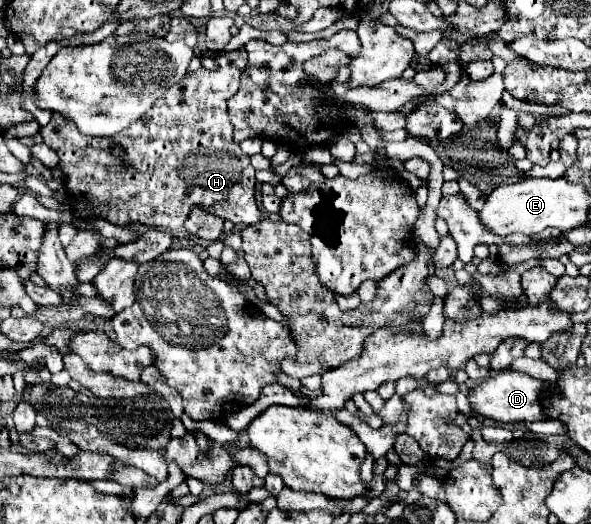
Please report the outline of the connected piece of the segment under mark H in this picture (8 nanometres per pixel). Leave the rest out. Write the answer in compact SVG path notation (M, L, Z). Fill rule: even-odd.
M244 47L236 51L218 53L214 57L218 69L216 71L188 71L176 87L162 91L160 99L152 107L150 117L132 123L132 127L120 131L120 135L108 137L88 137L82 135L66 117L58 113L52 115L46 127L40 127L40 135L48 147L52 147L60 163L58 167L64 173L64 187L66 199L78 219L100 217L114 225L128 225L128 223L146 223L154 225L162 231L174 231L184 225L190 211L198 205L204 207L208 213L228 219L236 225L252 225L260 221L260 209L254 199L254 167L250 165L250 157L242 153L240 145L232 139L232 125L228 121L226 101L238 91L240 77L248 63L248 53ZM120 143L126 149L126 157L116 159L110 153L110 145Z

